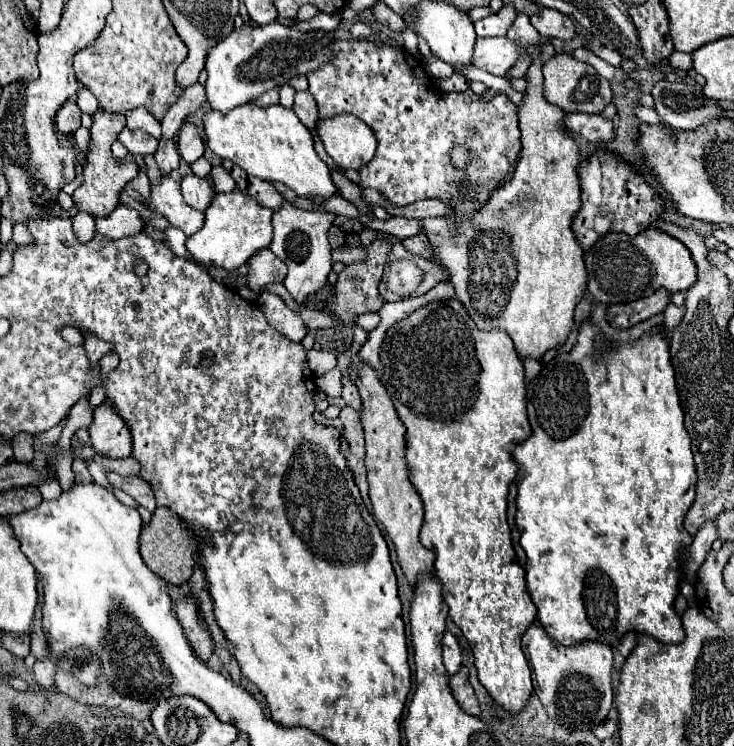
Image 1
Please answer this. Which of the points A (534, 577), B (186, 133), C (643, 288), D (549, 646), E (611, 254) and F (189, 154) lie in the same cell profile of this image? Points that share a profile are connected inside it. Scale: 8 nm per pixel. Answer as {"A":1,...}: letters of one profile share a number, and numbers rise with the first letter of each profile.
{"A":1,"B":2,"C":3,"D":4,"E":3,"F":2}

